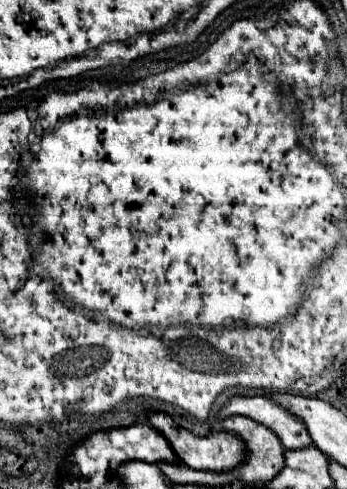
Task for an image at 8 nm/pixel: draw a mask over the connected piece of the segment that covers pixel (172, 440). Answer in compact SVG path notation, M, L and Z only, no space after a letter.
M149 412L149 424L153 428L157 428L157 432L161 432L165 436L165 440L173 448L175 456L179 458L179 462L187 464L189 468L223 472L223 470L231 470L233 466L237 466L239 462L243 462L243 456L245 456L243 440L237 438L235 434L231 434L231 432L213 432L209 436L195 436L189 430L177 426L173 422L173 418L169 414L163 414L163 412Z

